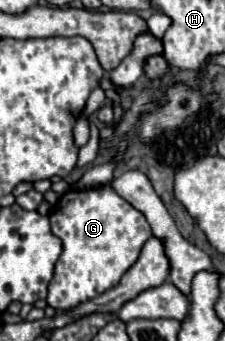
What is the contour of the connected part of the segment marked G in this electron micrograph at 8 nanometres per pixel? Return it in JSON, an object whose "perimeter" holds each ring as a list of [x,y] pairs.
{"perimeter":[[[108,184],[100,188],[88,188],[88,190],[68,190],[60,196],[56,206],[50,212],[50,224],[52,232],[62,240],[62,254],[56,262],[54,278],[48,288],[48,306],[54,310],[72,310],[82,302],[88,302],[102,292],[116,286],[122,278],[122,274],[136,262],[140,256],[140,250],[144,242],[152,236],[150,224],[146,222],[144,214],[136,210],[132,204],[128,204],[124,198],[120,198]]]}

